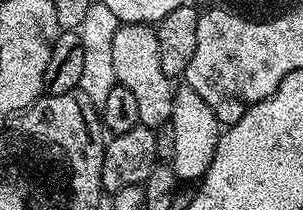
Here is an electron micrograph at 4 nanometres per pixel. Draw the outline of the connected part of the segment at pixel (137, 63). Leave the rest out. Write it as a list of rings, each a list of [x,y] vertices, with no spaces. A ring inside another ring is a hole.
[[[120,24],[113,36],[113,68],[118,84],[127,88],[137,103],[141,125],[146,129],[157,130],[170,122],[175,89],[172,78],[161,71],[161,47],[157,44],[157,35],[151,25]]]

